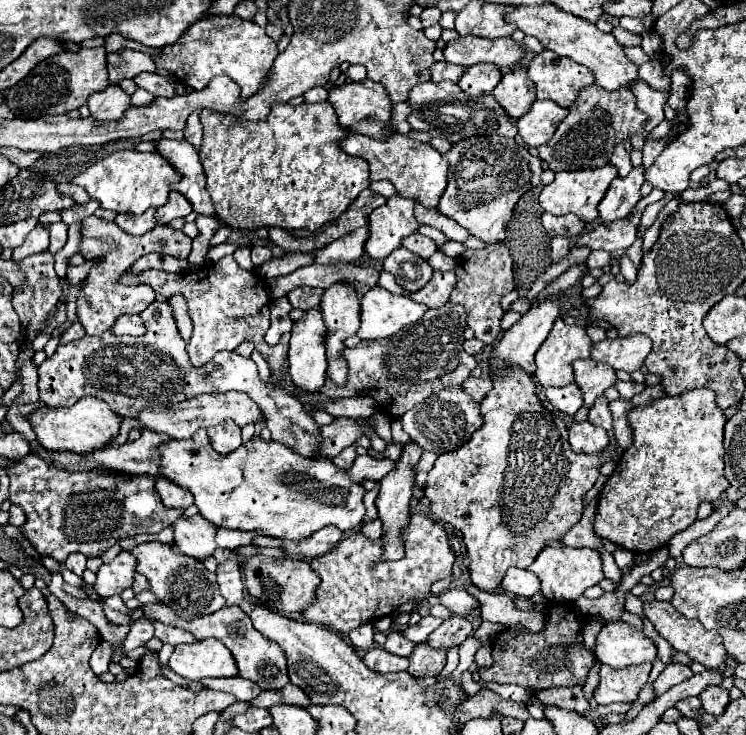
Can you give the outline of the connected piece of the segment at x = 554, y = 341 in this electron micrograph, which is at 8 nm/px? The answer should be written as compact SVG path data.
M561 318L555 320L553 330L535 354L535 380L539 386L563 388L573 382L571 362L585 358L593 342L579 326L569 326Z

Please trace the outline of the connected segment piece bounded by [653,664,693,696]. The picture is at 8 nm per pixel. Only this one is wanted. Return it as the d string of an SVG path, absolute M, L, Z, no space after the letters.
M669 664L669 666L659 674L659 678L657 678L655 684L653 684L655 694L659 696L659 694L667 692L671 686L675 686L675 684L679 684L679 682L691 678L691 676L693 676L693 672L691 672L689 666L685 666L685 664Z

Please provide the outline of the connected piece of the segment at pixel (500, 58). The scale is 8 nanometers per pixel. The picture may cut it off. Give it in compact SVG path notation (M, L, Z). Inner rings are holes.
M459 36L457 40L447 44L443 54L447 62L465 68L479 62L489 62L495 66L515 66L521 58L525 58L527 50L511 38L489 40L479 36Z

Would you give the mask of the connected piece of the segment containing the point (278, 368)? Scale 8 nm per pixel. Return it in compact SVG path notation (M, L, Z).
M225 256L221 258L217 264L211 264L211 266L203 266L199 270L187 270L183 274L169 274L169 272L163 272L163 270L145 270L135 276L137 284L146 284L151 286L157 294L165 296L165 298L171 298L171 294L175 292L181 292L189 304L189 314L191 314L191 320L195 324L195 330L193 330L193 338L187 342L187 352L189 352L189 358L191 358L191 364L193 366L203 366L205 362L209 362L217 352L221 350L233 350L237 348L243 340L251 340L255 344L255 350L269 362L271 366L271 374L273 378L281 378L285 372L287 372L287 348L289 348L289 334L283 334L279 344L277 346L269 346L263 336L269 328L269 304L271 304L271 298L269 298L269 292L267 292L267 286L265 282L255 274L255 272L249 272L249 270L243 270L239 268L239 264L235 262L233 256Z

